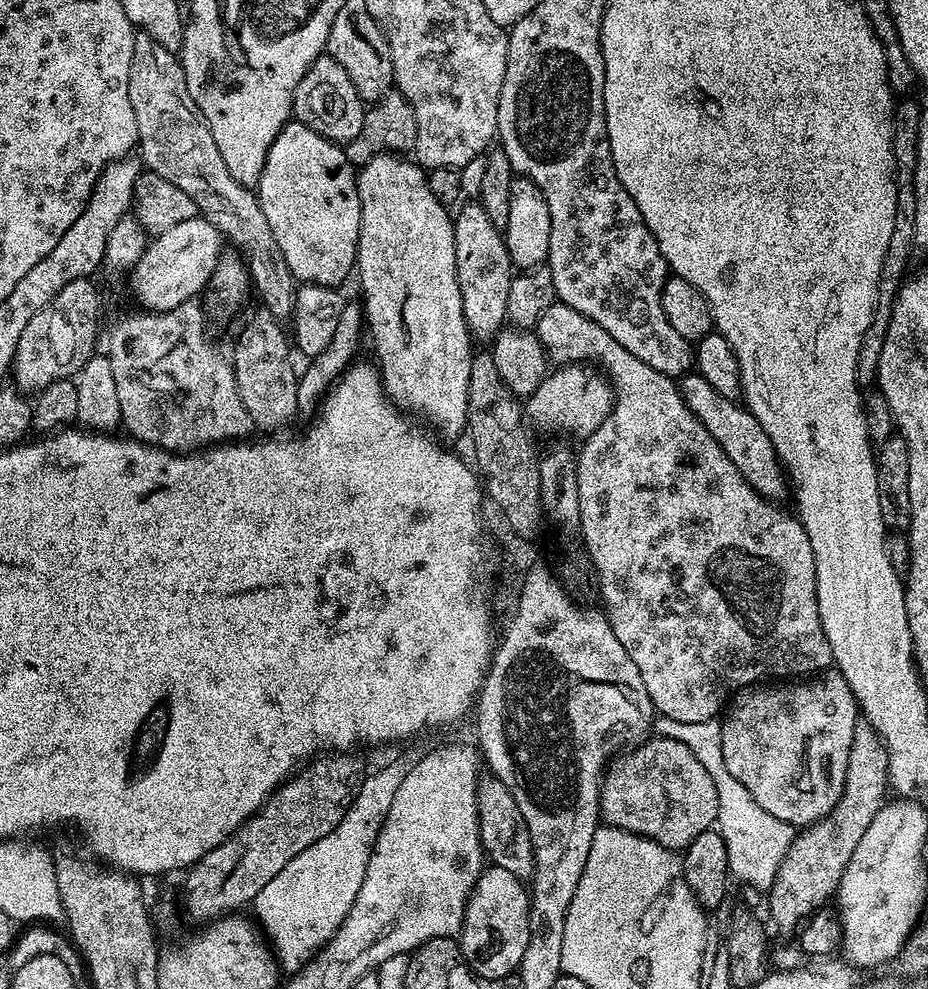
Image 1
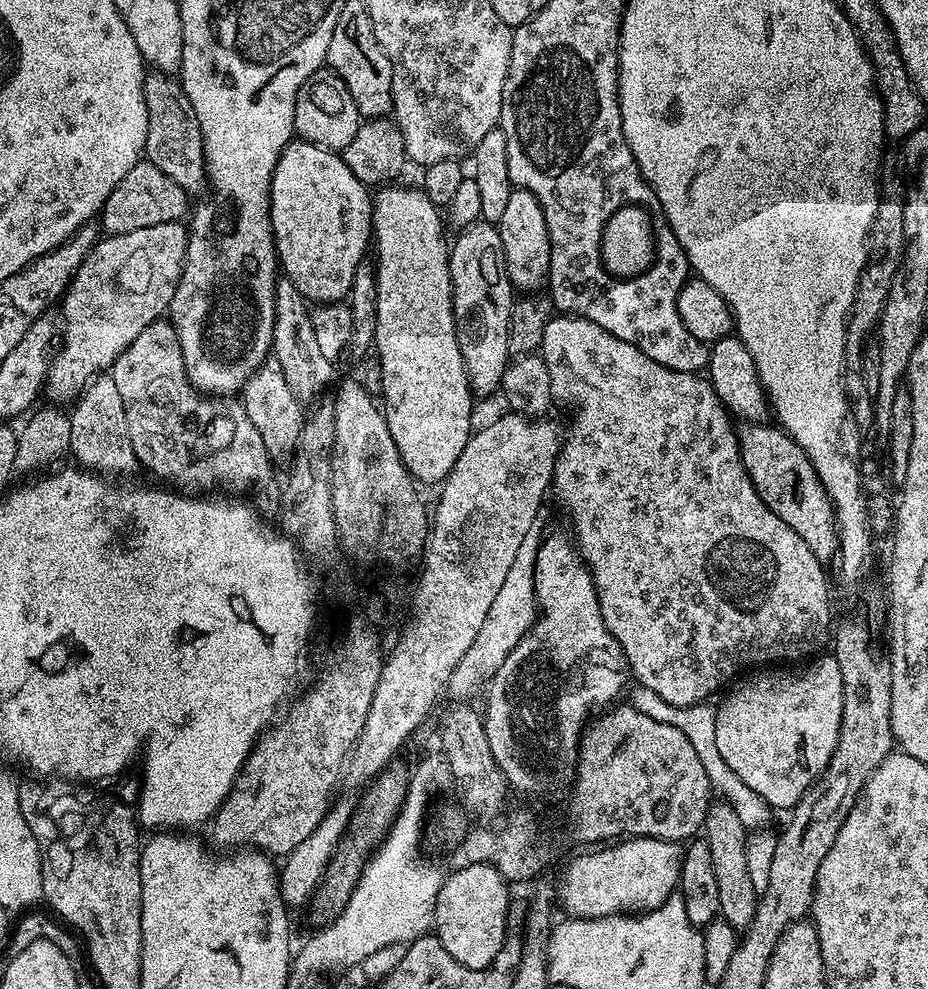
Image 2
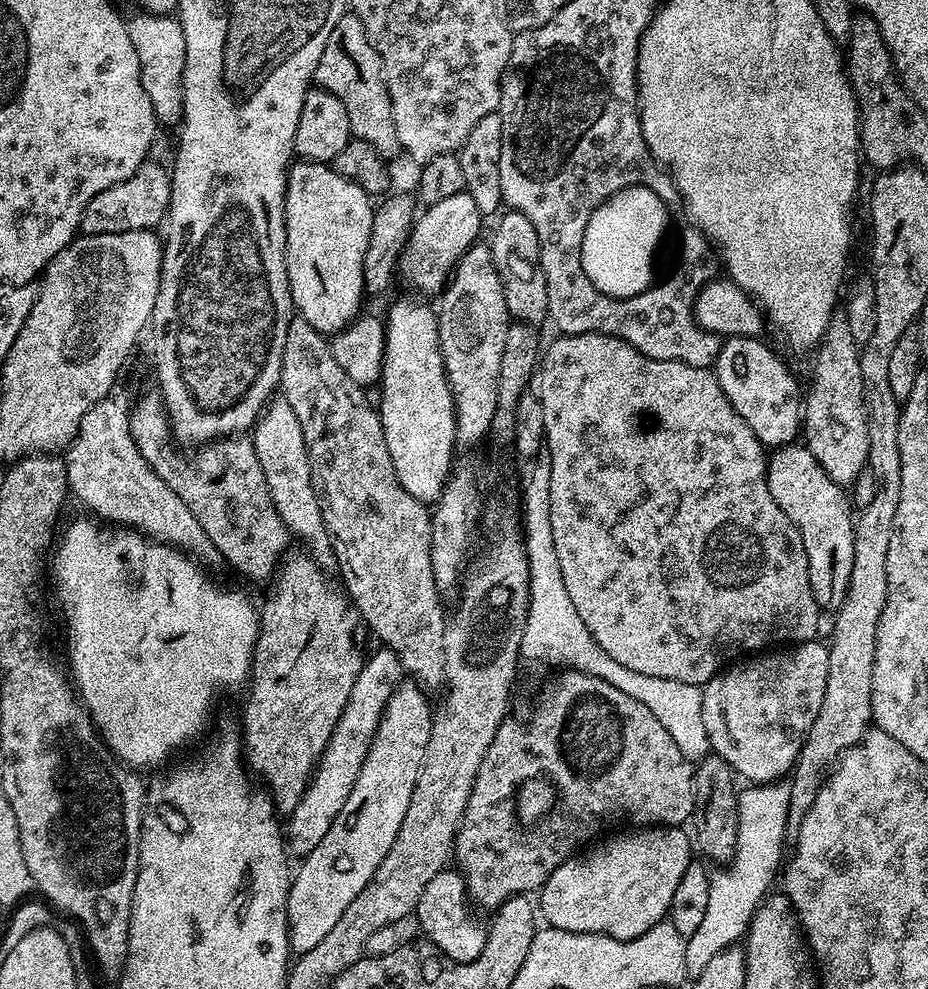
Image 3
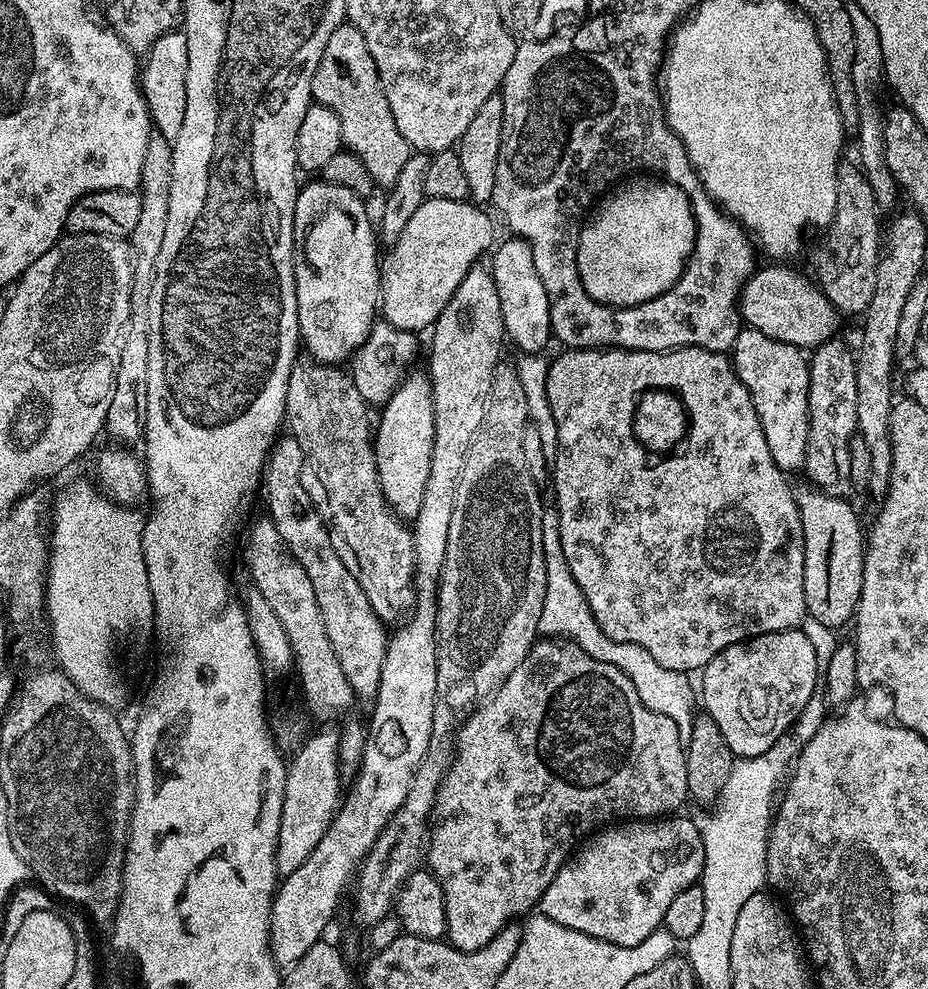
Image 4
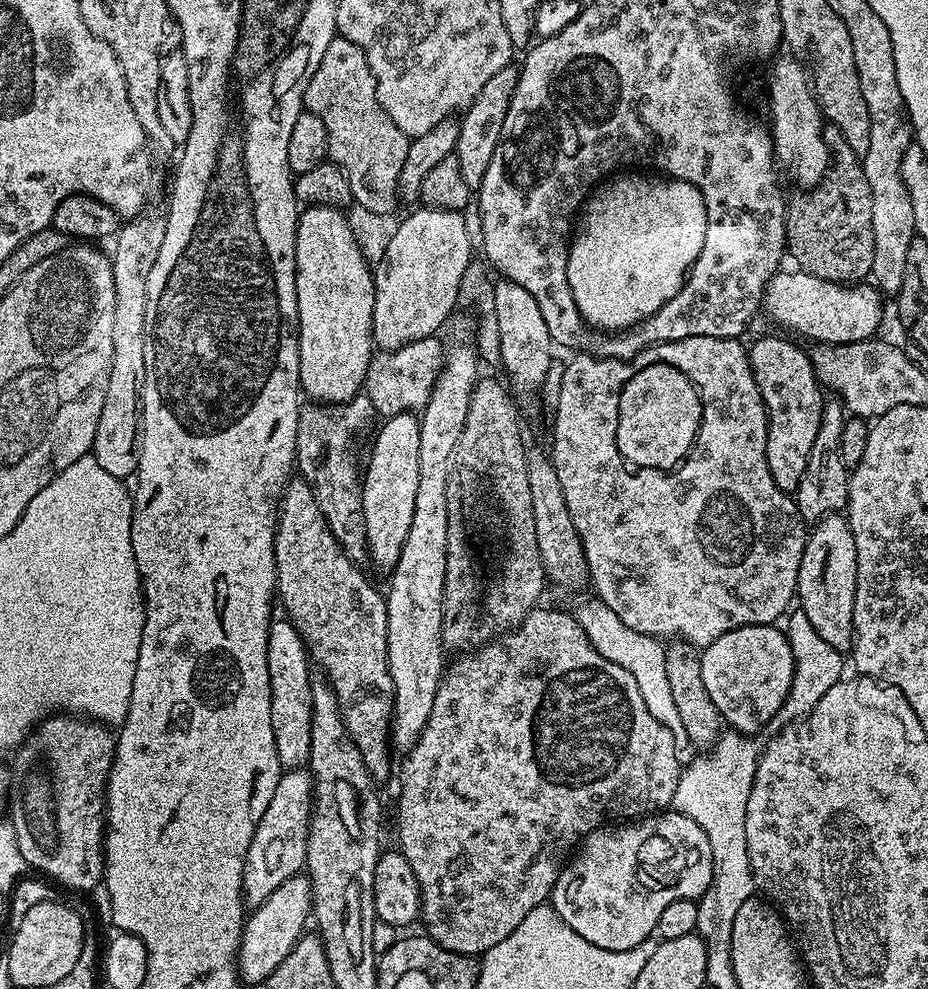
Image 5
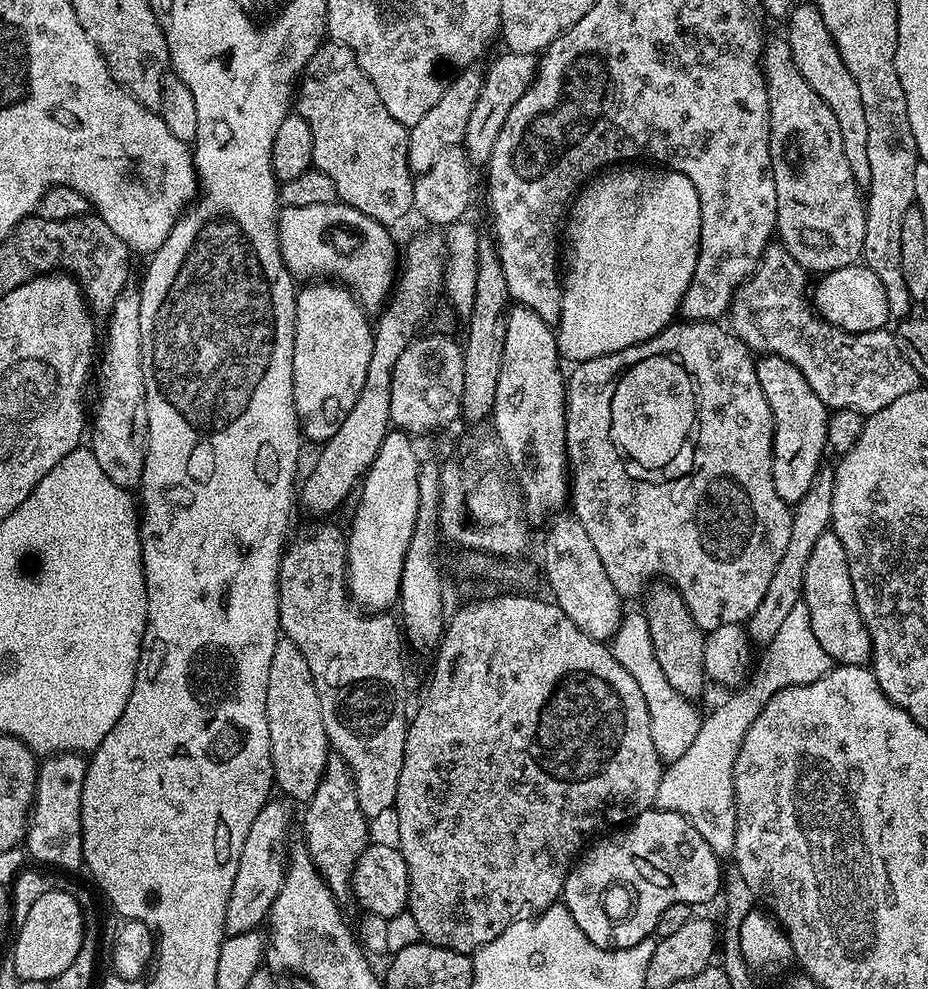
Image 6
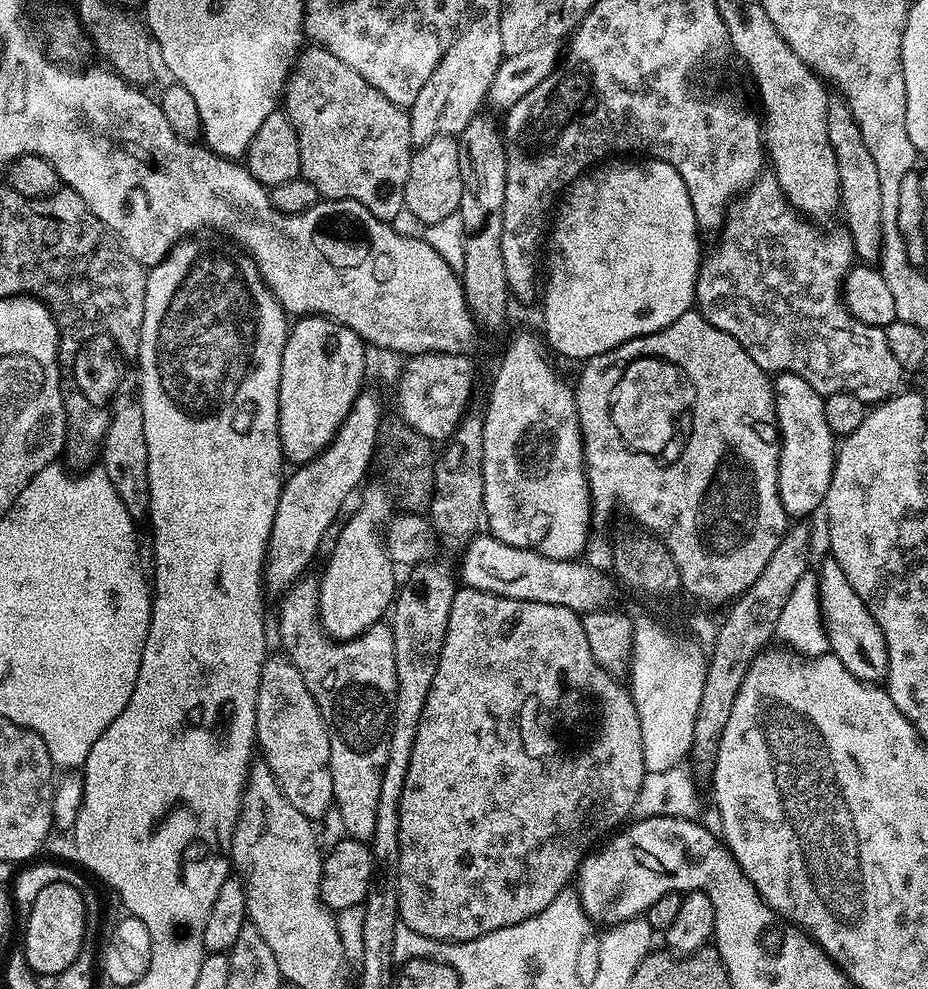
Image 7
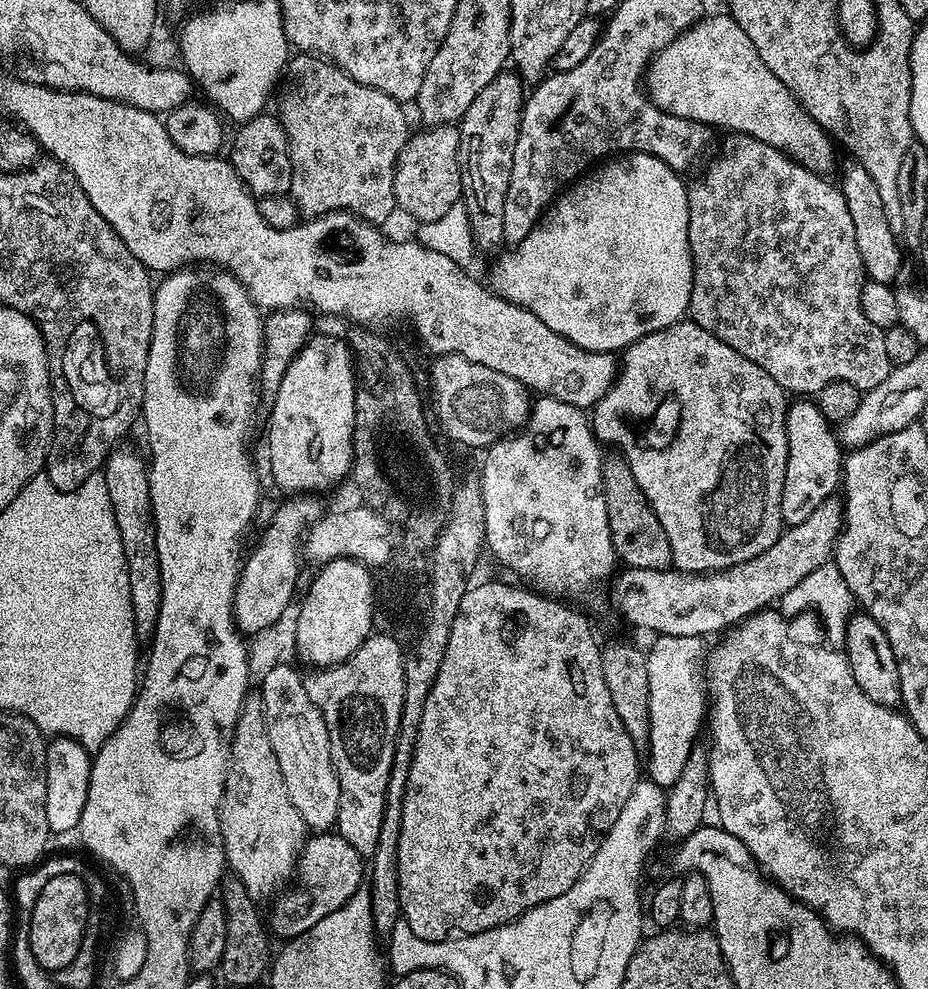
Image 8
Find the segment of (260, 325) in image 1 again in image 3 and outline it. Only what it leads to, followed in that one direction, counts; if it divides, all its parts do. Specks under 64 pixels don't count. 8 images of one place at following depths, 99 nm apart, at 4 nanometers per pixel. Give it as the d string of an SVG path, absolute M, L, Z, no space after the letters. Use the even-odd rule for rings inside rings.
M273 398L264 405L264 410L257 418L250 432L254 450L258 454L258 462L262 462L262 470L266 474L266 486L270 486L270 494L278 510L282 522L286 522L289 533L308 543L307 551L312 559L324 570L335 569L338 557L332 550L332 539L324 525L320 503L316 497L316 487L312 484L312 471L306 438L302 434L302 426L298 423L298 414L290 402L283 398Z

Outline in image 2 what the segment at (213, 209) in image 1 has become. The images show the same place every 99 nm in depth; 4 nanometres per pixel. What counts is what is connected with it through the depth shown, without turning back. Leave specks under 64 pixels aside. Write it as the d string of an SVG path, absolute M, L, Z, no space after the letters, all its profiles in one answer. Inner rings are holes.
M155 70L144 77L144 101L148 111L148 133L144 151L146 158L162 174L170 174L184 191L195 194L206 184L206 161L204 159L204 139L198 126L198 118L186 98L184 85L179 79ZM281 275L274 286L274 334L272 335L271 355L282 366L290 390L294 390L296 399L301 402L315 401L320 391L332 380L333 361L322 355L318 342L314 338L312 313L309 301L290 282L290 278Z

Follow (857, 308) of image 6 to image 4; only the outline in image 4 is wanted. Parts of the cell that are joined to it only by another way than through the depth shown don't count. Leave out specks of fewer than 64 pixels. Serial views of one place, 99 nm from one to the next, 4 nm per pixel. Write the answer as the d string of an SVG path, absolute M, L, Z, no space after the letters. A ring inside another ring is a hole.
M788 266L761 267L752 273L740 292L741 321L747 327L766 334L778 342L786 342L801 350L815 350L820 344L837 335L836 327L842 317L836 307L824 297L811 279L791 272ZM764 268L764 269L763 269Z

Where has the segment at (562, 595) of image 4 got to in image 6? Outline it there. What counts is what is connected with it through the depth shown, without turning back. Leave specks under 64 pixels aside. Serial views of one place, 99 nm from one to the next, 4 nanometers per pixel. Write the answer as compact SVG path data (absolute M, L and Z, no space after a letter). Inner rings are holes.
M636 610L623 617L620 629L612 635L610 647L614 658L638 682L642 694L646 698L646 710L650 714L650 738L654 738L654 750L658 750L660 759L665 765L670 765L686 750L690 750L694 738L698 738L698 730L702 719L702 712L695 708L693 701L687 696L678 694L674 686L666 680L666 674L662 674L662 666L658 666L658 658L654 658L654 646L650 638L648 623L643 611Z

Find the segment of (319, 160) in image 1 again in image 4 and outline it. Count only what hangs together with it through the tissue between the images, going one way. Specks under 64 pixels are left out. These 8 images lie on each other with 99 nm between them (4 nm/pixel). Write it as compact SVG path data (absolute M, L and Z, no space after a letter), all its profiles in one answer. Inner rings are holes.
M316 178L313 184L308 184L299 189L296 194L296 205L294 206L294 230L292 231L292 269L296 279L296 301L298 302L298 326L300 327L300 339L303 347L313 359L321 363L340 366L351 357L353 352L359 350L366 342L366 338L372 332L373 324L378 320L378 305L380 303L380 260L378 252L378 236L374 231L374 220L368 217L368 208L365 201L346 186L334 186L327 184L323 178Z

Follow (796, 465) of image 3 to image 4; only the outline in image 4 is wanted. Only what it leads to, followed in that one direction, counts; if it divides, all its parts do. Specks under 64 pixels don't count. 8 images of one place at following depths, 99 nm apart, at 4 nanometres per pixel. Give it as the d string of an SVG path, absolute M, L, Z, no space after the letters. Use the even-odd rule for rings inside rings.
M812 486L806 488L805 492L797 491L795 498L804 535L804 593L808 607L807 615L818 618L822 626L840 630L847 620L849 623L855 617L856 607L860 601L866 532L863 527L860 529L860 520L856 517L855 510L847 504L847 499L828 496Z

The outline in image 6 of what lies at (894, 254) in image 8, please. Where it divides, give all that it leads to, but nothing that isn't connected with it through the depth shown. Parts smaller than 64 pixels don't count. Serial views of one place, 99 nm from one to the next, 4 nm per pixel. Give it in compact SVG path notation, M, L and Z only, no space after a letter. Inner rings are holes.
M810 2L799 4L786 17L786 39L794 58L794 66L798 66L802 78L814 86L814 94L818 94L818 98L822 98L826 106L834 110L834 118L838 118L838 126L842 129L842 146L846 150L846 159L850 161L850 170L854 170L857 182L866 186L870 182L870 158L866 158L866 146L870 146L870 129L866 126L866 106L862 106L858 82L854 82L854 74L846 70L846 62L842 62L842 54L822 14Z

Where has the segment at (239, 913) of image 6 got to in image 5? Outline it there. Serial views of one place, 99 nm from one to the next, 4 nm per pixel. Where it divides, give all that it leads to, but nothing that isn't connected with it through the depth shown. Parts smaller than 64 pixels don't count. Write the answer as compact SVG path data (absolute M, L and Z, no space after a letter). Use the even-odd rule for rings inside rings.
M288 770L283 773L274 786L270 806L266 814L256 823L256 833L244 857L244 891L245 905L255 906L266 902L282 882L297 875L305 867L308 858L308 822L312 810L314 780L307 771Z

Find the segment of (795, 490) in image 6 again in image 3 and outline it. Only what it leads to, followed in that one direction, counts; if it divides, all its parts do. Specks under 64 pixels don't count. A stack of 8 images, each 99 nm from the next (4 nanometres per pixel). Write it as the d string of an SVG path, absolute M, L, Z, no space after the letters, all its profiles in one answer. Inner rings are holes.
M730 336L721 343L714 371L726 398L754 430L765 449L775 450L797 443L804 427L805 397L788 364L756 336Z

